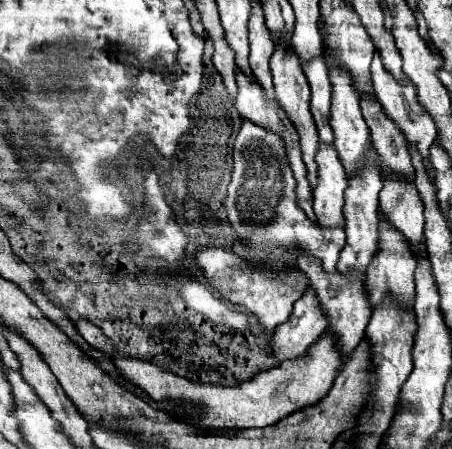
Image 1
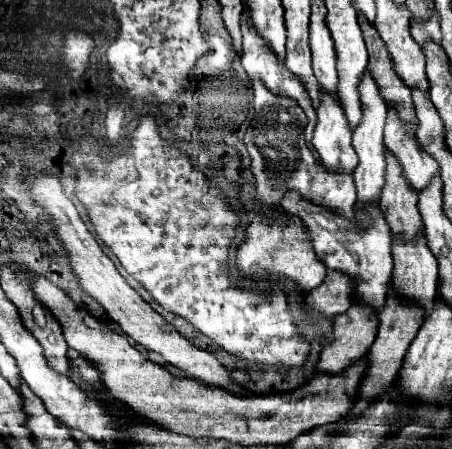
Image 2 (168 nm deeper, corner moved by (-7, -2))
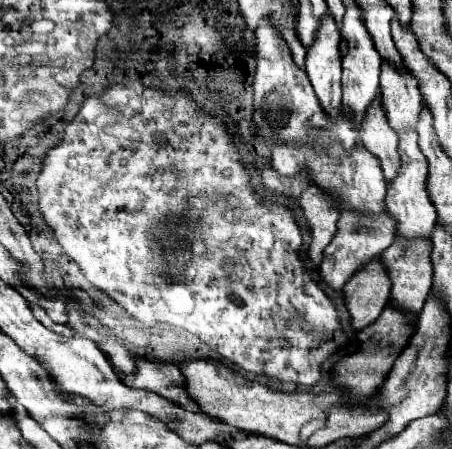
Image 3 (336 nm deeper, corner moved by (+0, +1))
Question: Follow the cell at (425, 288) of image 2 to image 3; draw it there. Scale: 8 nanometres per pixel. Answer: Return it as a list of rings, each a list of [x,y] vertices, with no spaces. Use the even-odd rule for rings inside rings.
[[[414,129],[400,133],[398,153],[402,157],[402,167],[398,177],[392,181],[392,185],[388,185],[388,193],[386,193],[386,213],[392,219],[396,219],[396,237],[402,237],[402,239],[430,239],[432,227],[436,225],[436,211],[426,191],[428,161],[418,149],[416,139],[418,135]]]

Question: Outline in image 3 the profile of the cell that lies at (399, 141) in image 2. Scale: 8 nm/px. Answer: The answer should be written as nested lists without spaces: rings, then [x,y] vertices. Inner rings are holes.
[[[386,61],[380,73],[380,103],[390,127],[396,133],[414,129],[422,113],[422,95],[410,75],[400,75]]]

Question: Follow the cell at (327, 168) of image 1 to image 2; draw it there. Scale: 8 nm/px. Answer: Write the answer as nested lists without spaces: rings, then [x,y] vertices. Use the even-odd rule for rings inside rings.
[[[319,90],[321,104],[317,106],[317,124],[311,144],[327,162],[327,166],[339,166],[339,170],[353,170],[357,166],[357,154],[351,146],[351,128],[337,94]]]

